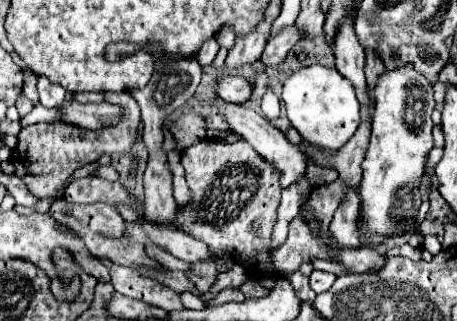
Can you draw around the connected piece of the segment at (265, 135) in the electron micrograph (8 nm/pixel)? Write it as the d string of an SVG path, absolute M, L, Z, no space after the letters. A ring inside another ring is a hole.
M221 100L217 106L219 106L219 114L229 120L231 130L235 130L237 134L241 134L241 136L255 148L255 152L257 152L265 162L269 162L269 164L273 164L273 166L277 168L281 188L289 188L291 184L297 184L297 182L303 178L305 166L307 166L307 164L305 164L305 154L303 154L303 150L301 150L299 146L291 144L291 142L283 136L283 132L277 130L267 118L263 118L261 114L257 114L257 112L253 112L253 110L247 110L243 104L233 106L233 104Z

